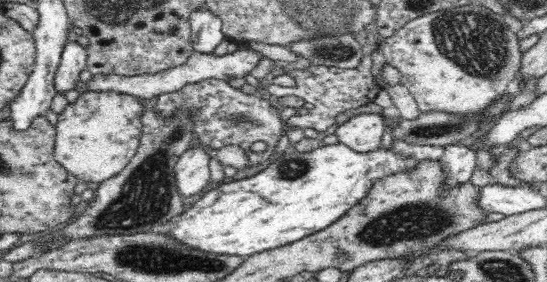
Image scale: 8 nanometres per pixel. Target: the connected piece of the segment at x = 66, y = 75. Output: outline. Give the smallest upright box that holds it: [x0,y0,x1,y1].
[53,40,87,95]

